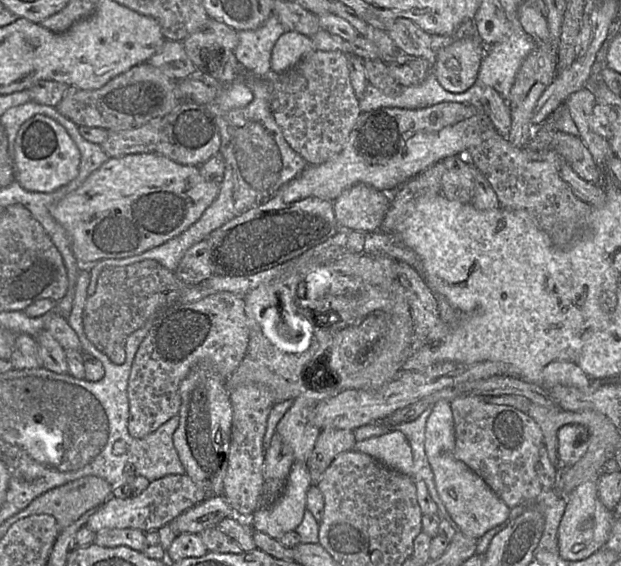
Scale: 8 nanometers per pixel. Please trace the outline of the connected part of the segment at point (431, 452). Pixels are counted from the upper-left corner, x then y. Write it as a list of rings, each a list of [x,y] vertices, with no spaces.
[[[440,400],[432,406],[432,412],[426,423],[425,452],[438,494],[462,533],[479,539],[488,530],[508,520],[511,509],[480,476],[456,458],[454,420],[448,401]]]

